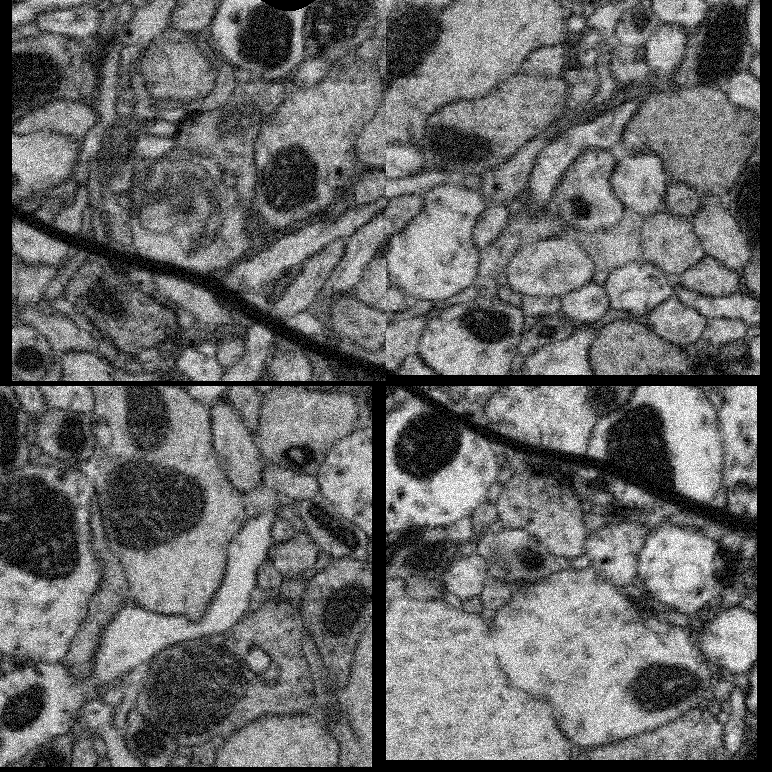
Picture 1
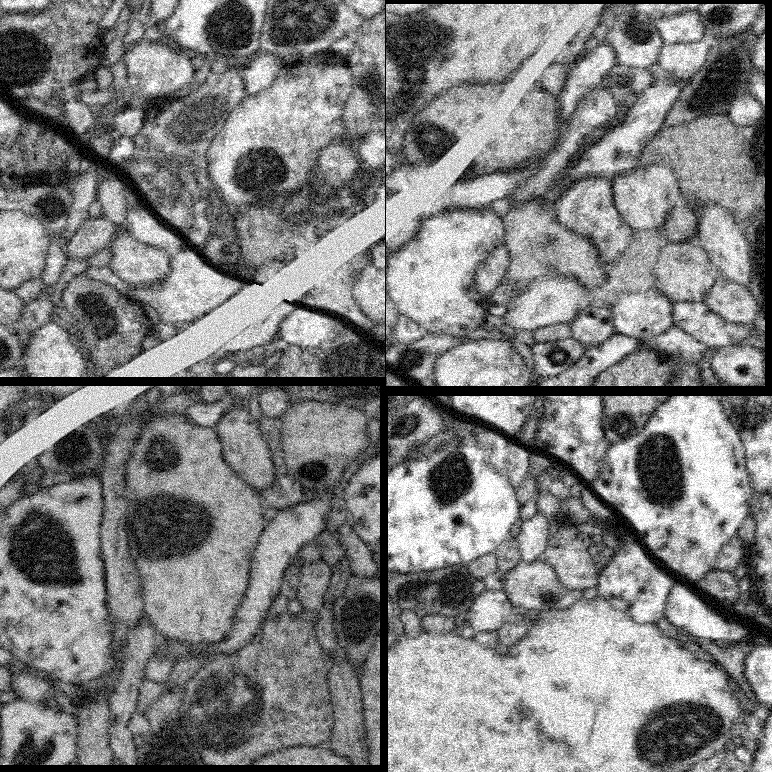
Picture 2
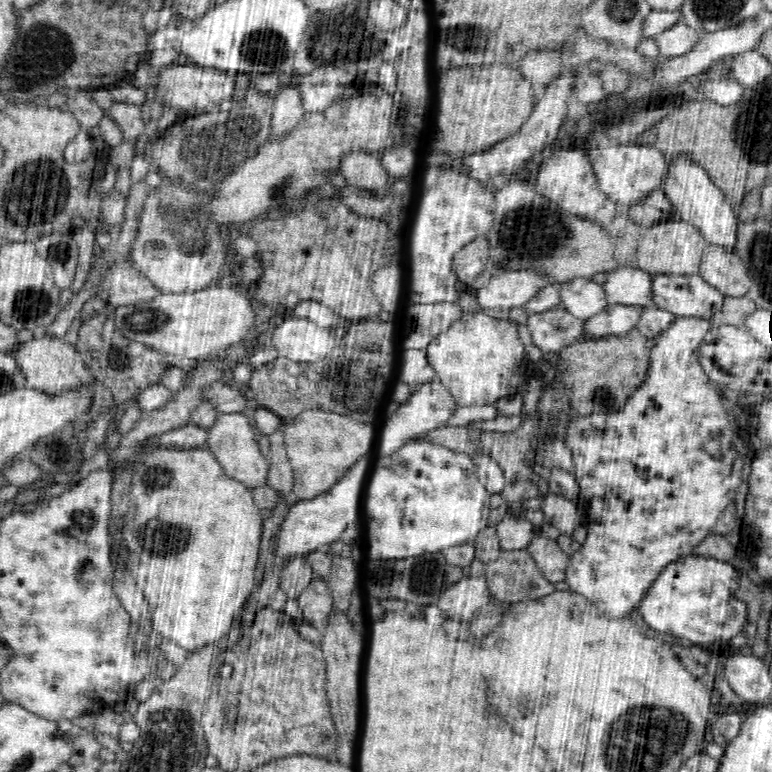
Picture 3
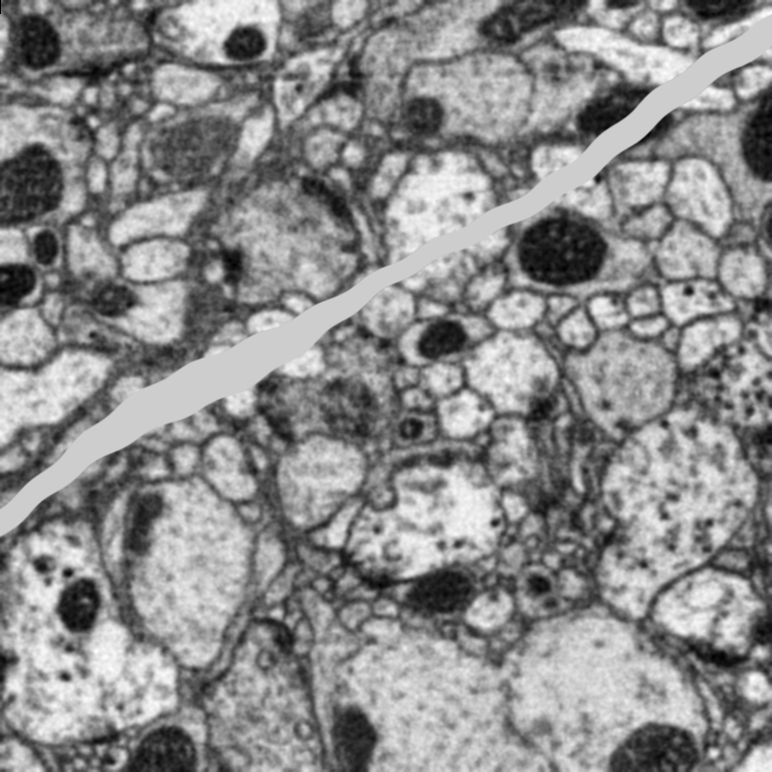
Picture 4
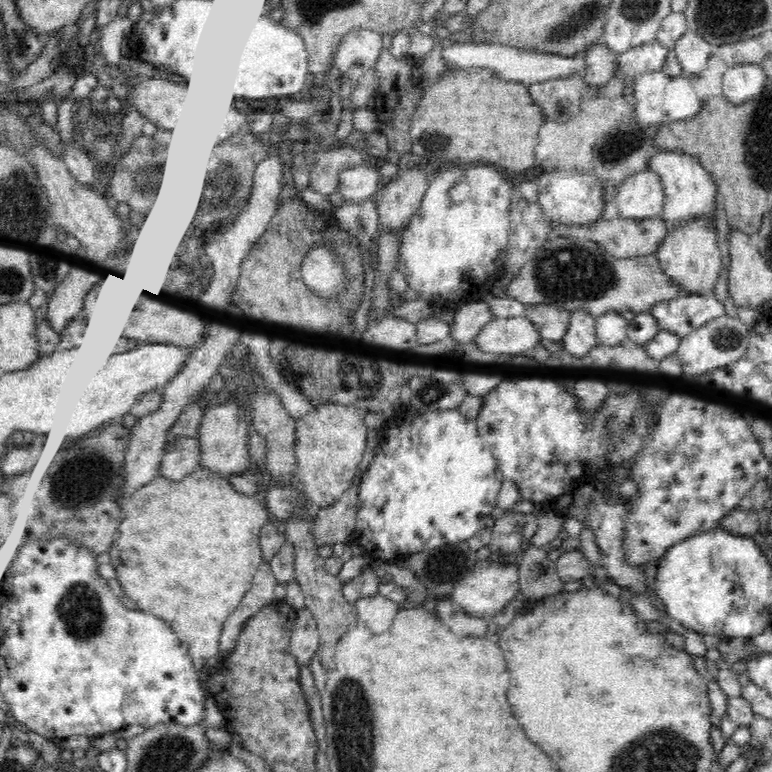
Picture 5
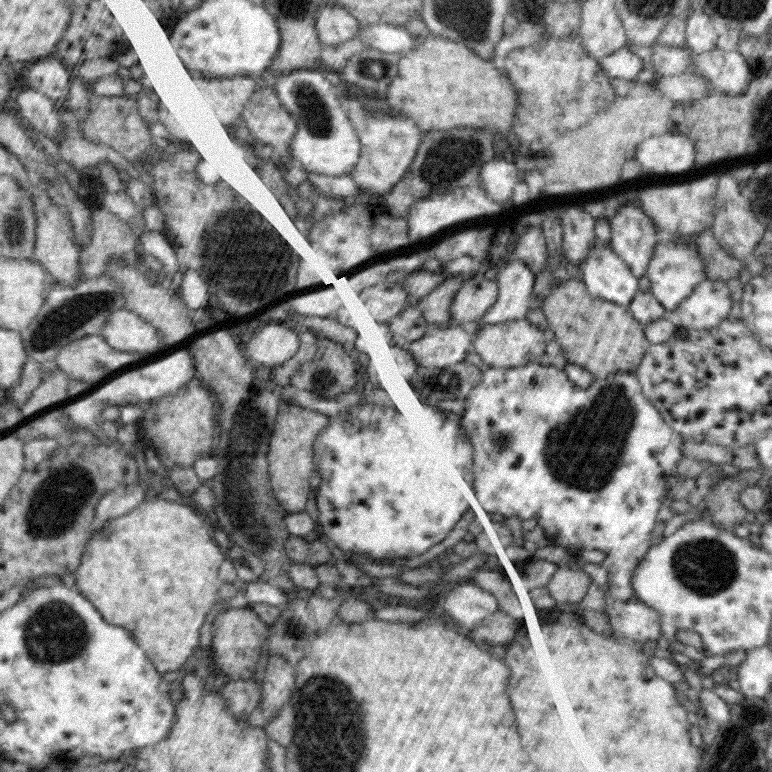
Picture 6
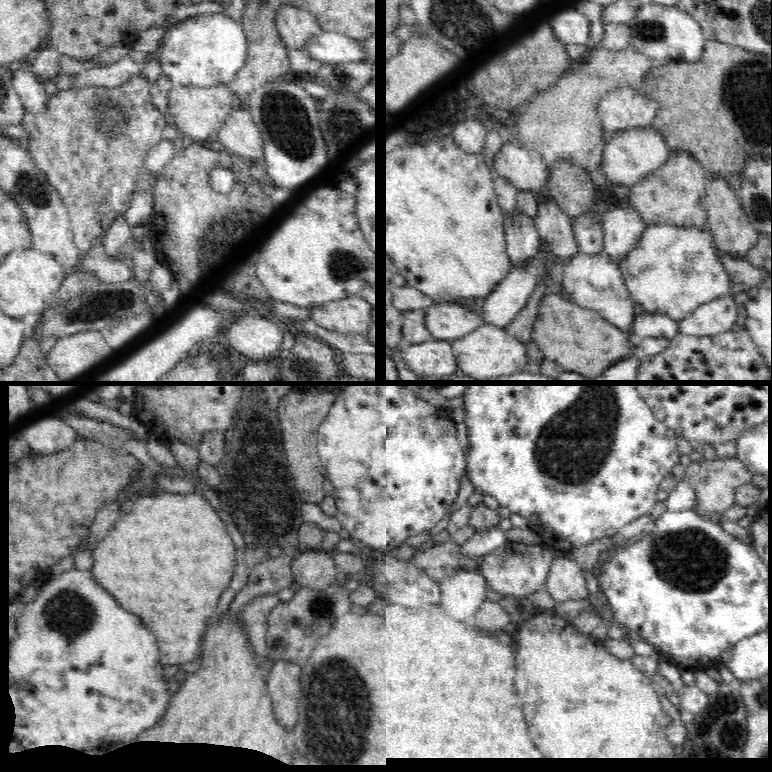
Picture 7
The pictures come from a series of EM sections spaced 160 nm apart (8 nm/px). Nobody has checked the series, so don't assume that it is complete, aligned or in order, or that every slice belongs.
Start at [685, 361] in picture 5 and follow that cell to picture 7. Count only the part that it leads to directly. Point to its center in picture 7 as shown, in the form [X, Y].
[719, 315]

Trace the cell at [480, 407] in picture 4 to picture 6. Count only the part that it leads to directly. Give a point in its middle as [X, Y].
[515, 285]

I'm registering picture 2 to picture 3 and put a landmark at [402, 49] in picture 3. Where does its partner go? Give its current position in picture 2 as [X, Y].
[362, 31]

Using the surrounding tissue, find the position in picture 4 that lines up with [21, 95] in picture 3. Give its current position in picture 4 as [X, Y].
[13, 89]

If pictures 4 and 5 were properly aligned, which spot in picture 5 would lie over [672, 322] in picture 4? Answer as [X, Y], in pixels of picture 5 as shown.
[673, 340]

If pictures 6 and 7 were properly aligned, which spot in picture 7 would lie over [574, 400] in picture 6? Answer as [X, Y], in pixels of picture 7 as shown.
[562, 395]

